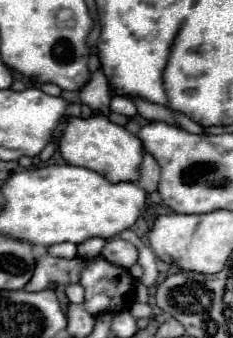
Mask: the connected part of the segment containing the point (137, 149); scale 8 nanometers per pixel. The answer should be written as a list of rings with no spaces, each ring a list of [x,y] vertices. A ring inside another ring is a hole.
[[[91,115],[87,119],[69,117],[63,129],[63,135],[59,139],[59,151],[67,163],[93,169],[111,183],[137,181],[139,163],[143,159],[143,145],[137,139],[137,135],[129,133],[121,125],[111,123],[105,115]]]

